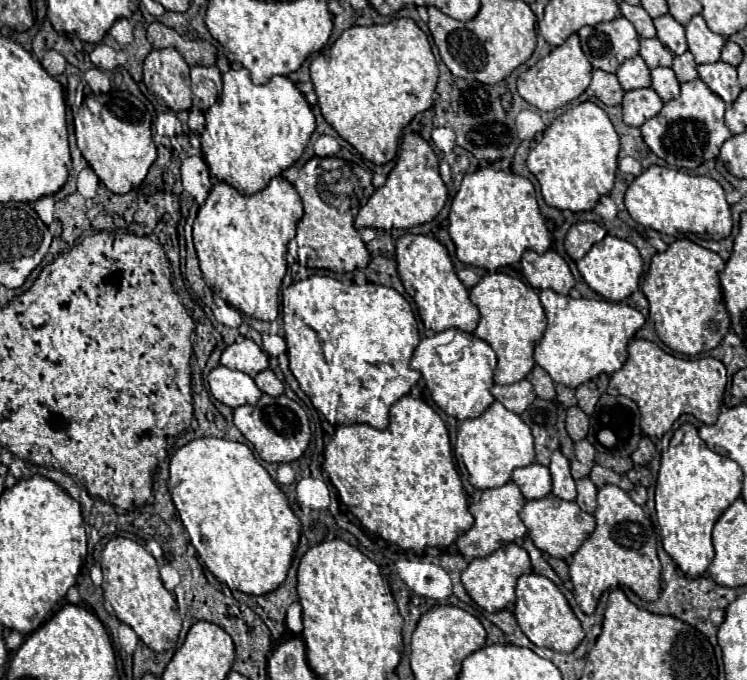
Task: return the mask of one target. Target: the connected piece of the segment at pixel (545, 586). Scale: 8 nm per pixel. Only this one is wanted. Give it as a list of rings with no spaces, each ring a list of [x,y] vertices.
[[[530,573],[530,575],[522,575],[518,579],[516,585],[516,621],[520,625],[520,629],[524,631],[524,635],[536,645],[536,647],[546,647],[558,653],[572,653],[580,641],[584,639],[584,631],[580,627],[580,621],[576,619],[576,615],[572,613],[566,597],[560,593],[560,589],[542,575]]]

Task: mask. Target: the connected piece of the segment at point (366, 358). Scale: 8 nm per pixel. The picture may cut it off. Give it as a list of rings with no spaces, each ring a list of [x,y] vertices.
[[[312,275],[282,291],[282,320],[290,371],[330,425],[366,423],[374,429],[386,429],[392,403],[408,395],[420,379],[420,373],[408,365],[420,343],[410,303],[392,287],[374,283],[344,285],[332,277]]]

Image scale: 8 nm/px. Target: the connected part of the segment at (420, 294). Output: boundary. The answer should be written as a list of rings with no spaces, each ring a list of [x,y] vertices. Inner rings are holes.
[[[406,233],[396,241],[396,261],[400,281],[406,293],[414,299],[418,315],[426,329],[432,329],[436,333],[446,329],[460,329],[472,333],[476,329],[480,313],[476,305],[470,301],[468,289],[456,277],[448,251],[442,243],[426,235]]]

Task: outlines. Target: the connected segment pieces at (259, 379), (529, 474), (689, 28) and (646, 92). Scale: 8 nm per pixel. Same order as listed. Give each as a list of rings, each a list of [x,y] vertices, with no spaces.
[[[270,369],[260,371],[260,373],[254,377],[254,381],[256,381],[258,389],[260,389],[262,393],[270,395],[270,397],[280,397],[280,395],[284,393],[284,385],[282,385],[282,381],[280,381]]]
[[[538,463],[514,469],[512,481],[520,487],[520,491],[526,499],[542,499],[542,497],[550,495],[550,491],[552,491],[550,471],[548,471],[548,467],[538,465]]]
[[[694,15],[686,25],[688,51],[694,55],[696,63],[716,63],[720,61],[720,51],[726,43],[722,35],[716,35],[708,29],[702,15]]]
[[[652,87],[626,91],[622,101],[624,123],[630,127],[640,127],[644,121],[654,117],[662,105],[664,101],[658,97],[658,93]]]

